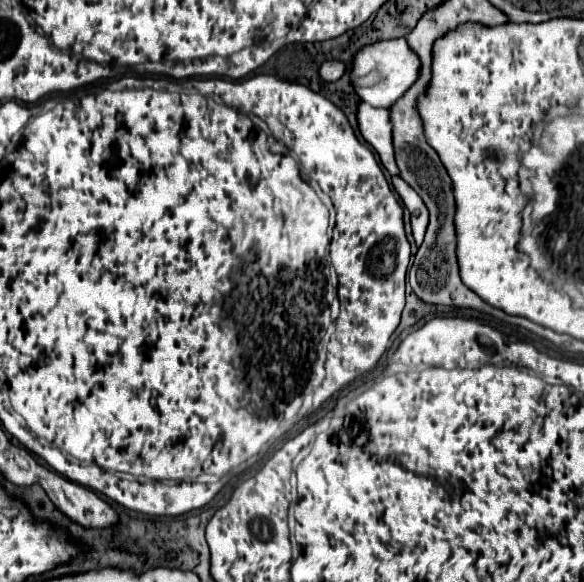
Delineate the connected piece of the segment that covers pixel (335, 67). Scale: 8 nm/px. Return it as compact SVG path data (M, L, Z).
M325 61L319 69L323 81L337 81L345 73L345 65L341 61Z

